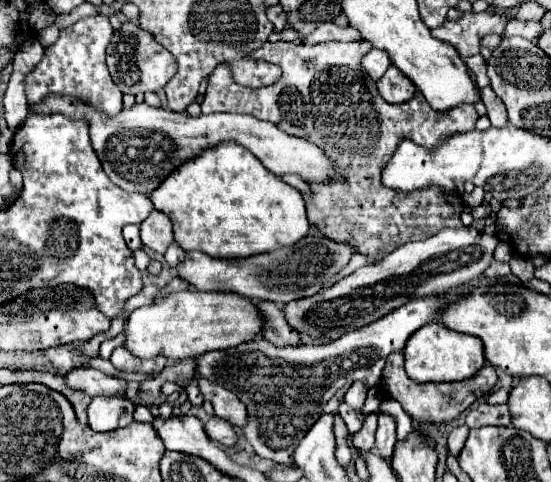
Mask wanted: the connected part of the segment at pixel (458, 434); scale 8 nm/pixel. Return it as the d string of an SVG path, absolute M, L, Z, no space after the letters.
M468 426L454 428L450 432L450 436L448 436L448 452L452 456L458 456L460 450L462 450L462 446L464 446L464 442L466 442L466 438L468 438Z

